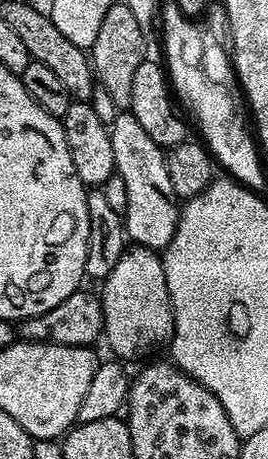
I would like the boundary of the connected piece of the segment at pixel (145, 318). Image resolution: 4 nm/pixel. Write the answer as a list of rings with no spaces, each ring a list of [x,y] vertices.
[[[130,245],[127,247],[113,272],[103,280],[103,338],[116,359],[130,362],[147,355],[159,346],[166,347],[175,337],[175,314],[168,294],[168,285],[165,283],[165,272],[162,257],[144,246]]]

